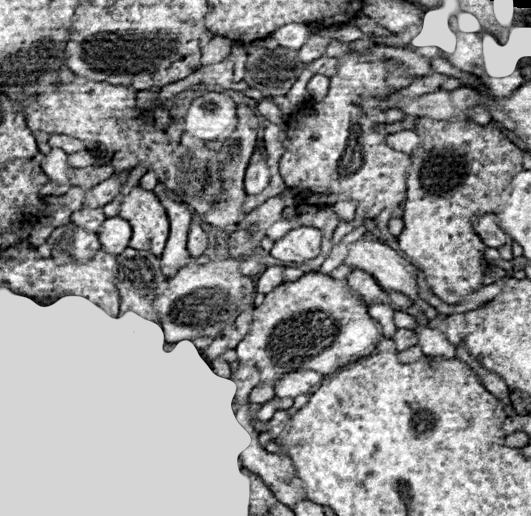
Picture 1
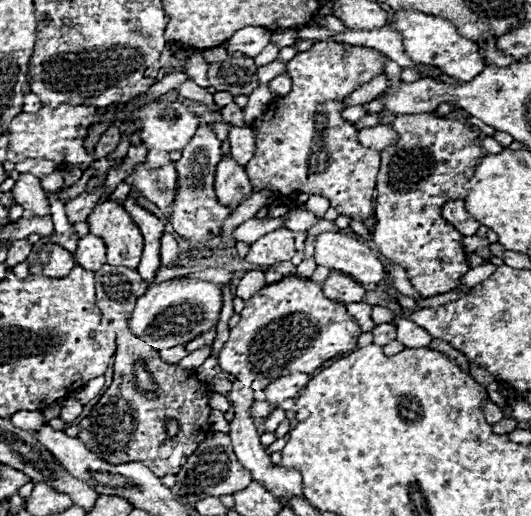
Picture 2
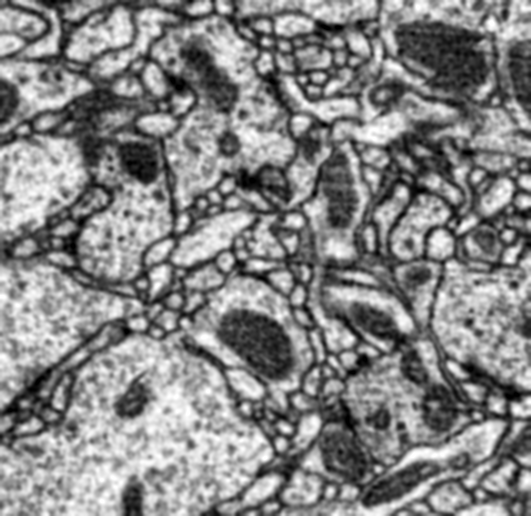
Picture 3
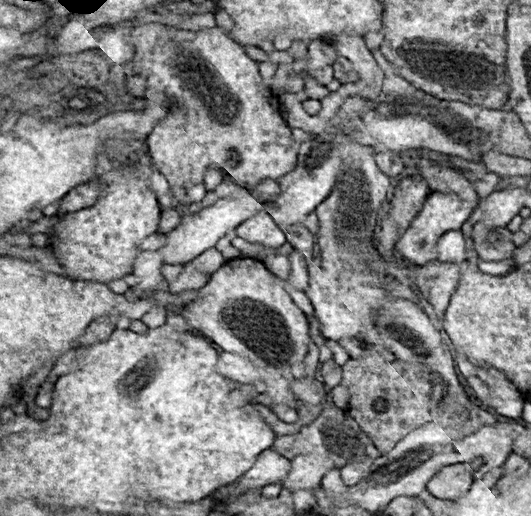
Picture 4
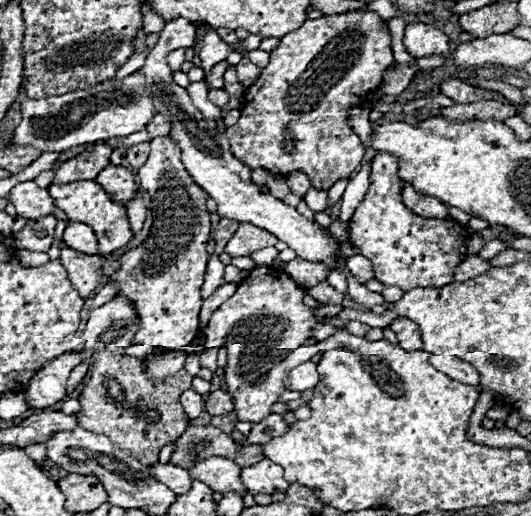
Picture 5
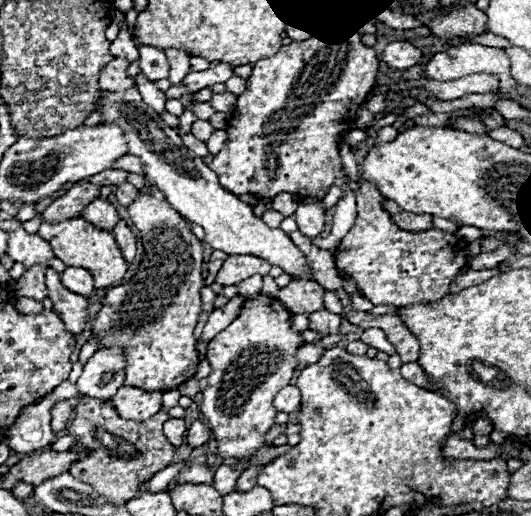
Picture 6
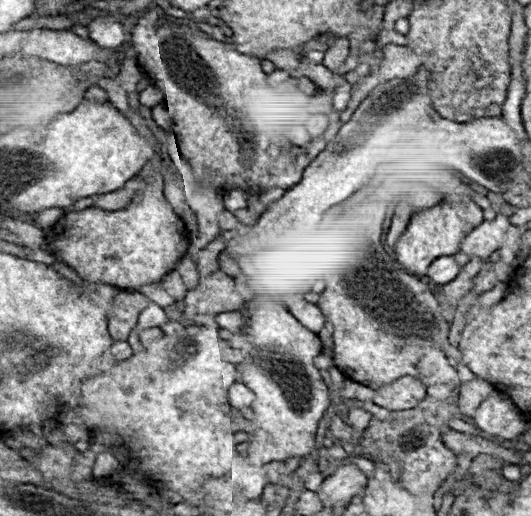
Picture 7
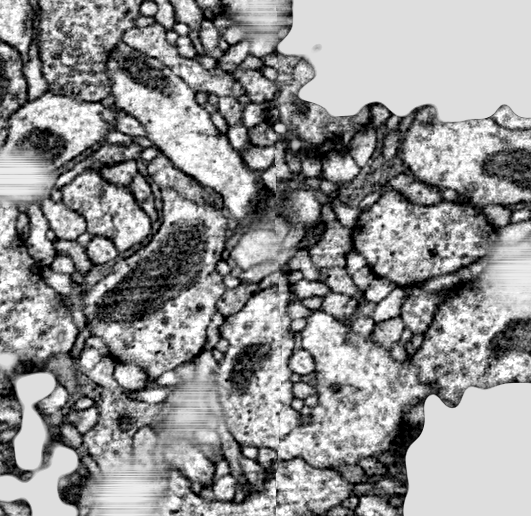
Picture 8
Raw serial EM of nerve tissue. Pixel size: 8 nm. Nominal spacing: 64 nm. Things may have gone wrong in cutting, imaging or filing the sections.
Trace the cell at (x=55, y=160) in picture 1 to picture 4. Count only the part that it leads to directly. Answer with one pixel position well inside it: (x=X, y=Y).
(x=497, y=210)

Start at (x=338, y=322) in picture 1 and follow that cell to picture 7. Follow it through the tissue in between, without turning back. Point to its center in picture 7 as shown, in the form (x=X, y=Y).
(x=277, y=356)

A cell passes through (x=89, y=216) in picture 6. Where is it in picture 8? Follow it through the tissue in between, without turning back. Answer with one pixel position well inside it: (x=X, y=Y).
(x=119, y=175)

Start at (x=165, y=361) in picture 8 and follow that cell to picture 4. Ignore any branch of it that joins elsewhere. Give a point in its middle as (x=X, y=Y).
(x=353, y=274)

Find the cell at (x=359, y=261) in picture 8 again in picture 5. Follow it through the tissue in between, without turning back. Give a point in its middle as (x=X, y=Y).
(x=336, y=279)

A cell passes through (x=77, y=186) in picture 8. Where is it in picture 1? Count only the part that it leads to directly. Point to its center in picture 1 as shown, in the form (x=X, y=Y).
(x=151, y=227)

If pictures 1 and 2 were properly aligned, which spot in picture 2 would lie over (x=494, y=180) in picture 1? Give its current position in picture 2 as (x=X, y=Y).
(x=464, y=168)

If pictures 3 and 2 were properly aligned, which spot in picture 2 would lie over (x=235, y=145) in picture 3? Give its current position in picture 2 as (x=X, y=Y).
(x=310, y=161)

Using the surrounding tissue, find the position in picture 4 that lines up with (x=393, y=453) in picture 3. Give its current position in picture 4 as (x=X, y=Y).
(x=392, y=438)

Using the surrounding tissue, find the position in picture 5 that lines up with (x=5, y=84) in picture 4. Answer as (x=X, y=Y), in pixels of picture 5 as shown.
(x=506, y=92)

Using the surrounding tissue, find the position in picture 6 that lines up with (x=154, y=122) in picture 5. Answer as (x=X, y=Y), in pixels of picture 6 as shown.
(x=137, y=159)

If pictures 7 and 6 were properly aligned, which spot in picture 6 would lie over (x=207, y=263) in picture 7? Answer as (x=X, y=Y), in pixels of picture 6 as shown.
(x=317, y=263)

